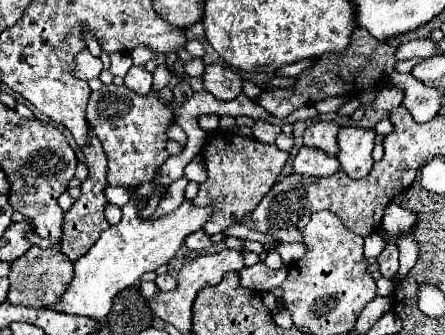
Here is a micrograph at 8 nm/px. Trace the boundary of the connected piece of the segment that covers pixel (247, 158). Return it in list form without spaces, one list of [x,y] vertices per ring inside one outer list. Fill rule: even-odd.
[[[216,130],[206,136],[206,142],[202,146],[202,158],[206,162],[208,180],[200,184],[200,192],[194,198],[194,204],[212,204],[214,214],[204,224],[206,234],[220,234],[226,226],[236,222],[240,216],[250,214],[258,202],[264,198],[264,194],[272,188],[274,180],[284,168],[284,162],[288,160],[288,152],[278,150],[276,144],[262,144],[254,138],[242,136],[236,130]]]

